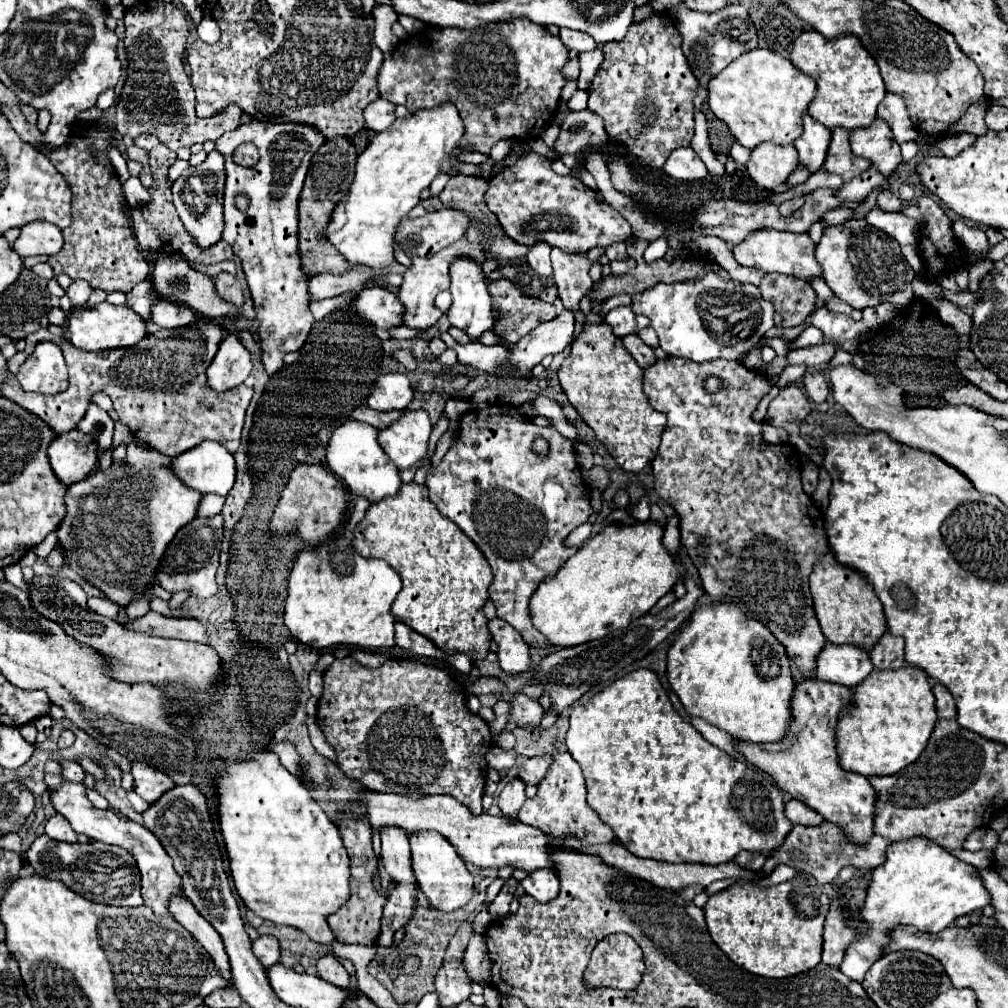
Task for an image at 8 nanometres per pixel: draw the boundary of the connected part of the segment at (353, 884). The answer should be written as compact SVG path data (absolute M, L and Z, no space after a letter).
M352 818L352 820L342 820L338 824L344 846L350 854L350 888L352 888L352 896L350 900L334 914L328 916L328 924L334 932L336 942L340 944L360 944L360 946L374 946L380 934L380 916L382 916L382 906L386 902L386 894L380 894L374 890L372 886L372 874L378 868L376 862L376 854L372 850L372 830L366 818Z

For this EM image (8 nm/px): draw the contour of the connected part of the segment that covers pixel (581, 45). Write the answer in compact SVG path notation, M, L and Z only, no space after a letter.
M560 28L560 40L564 42L564 46L568 50L578 50L578 52L588 52L596 48L596 42L578 30L570 30L570 28Z

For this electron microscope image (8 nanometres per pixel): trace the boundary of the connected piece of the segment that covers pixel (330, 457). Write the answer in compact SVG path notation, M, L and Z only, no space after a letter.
M346 420L342 426L338 426L328 442L326 464L350 490L352 498L366 496L370 502L376 502L384 496L396 496L396 492L402 486L396 464L392 464L390 458L384 454L384 450L380 448L378 430L372 428L370 424Z

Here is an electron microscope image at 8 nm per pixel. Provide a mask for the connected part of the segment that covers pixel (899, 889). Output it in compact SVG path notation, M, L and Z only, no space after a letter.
M914 836L912 840L892 842L886 852L886 862L872 872L862 918L870 924L866 936L854 938L848 946L846 958L840 970L856 982L864 980L870 966L882 956L884 944L888 944L888 932L898 924L912 924L922 932L940 932L950 926L958 916L970 914L992 902L988 890L980 880L976 866L966 864L940 848L926 836Z

